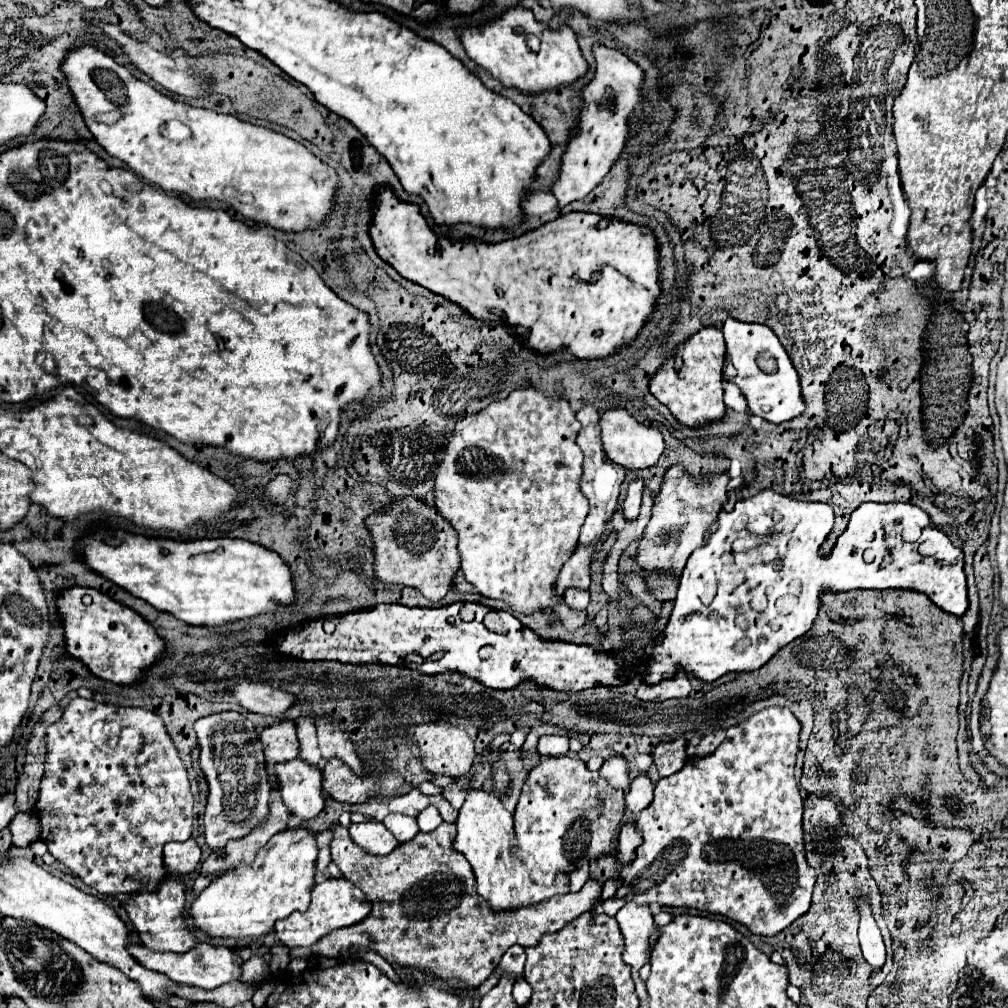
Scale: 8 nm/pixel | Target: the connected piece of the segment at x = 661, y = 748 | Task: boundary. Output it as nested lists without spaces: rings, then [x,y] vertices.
[[[684,738],[666,742],[666,744],[658,744],[654,748],[652,758],[654,758],[654,764],[656,764],[660,776],[670,776],[670,774],[678,772],[684,766],[684,762],[688,760]]]

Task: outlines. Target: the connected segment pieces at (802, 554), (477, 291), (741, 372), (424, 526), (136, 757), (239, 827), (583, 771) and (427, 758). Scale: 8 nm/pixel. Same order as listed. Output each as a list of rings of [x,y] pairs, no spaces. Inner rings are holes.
[[[770,488],[760,490],[752,498],[740,498],[732,512],[720,510],[716,530],[706,532],[704,546],[696,548],[682,572],[674,610],[668,620],[662,640],[654,644],[650,660],[644,662],[644,682],[656,684],[662,678],[674,676],[676,668],[692,672],[704,682],[712,682],[728,672],[752,672],[766,664],[778,648],[806,634],[820,610],[824,592],[848,592],[856,588],[902,588],[916,590],[934,600],[942,610],[962,616],[968,606],[966,576],[962,570],[964,554],[950,538],[932,524],[932,520],[914,504],[902,502],[864,502],[850,516],[847,528],[838,538],[828,556],[820,556],[820,544],[834,524],[834,512],[826,502],[802,502],[778,494]],[[756,566],[756,582],[746,582],[746,568]]]
[[[382,188],[376,194],[370,234],[378,256],[402,278],[458,304],[464,312],[468,312],[468,316],[482,320],[484,324],[500,322],[504,312],[508,324],[530,328],[530,342],[526,348],[540,354],[566,350],[578,360],[604,360],[636,340],[644,324],[654,314],[656,300],[662,294],[658,268],[660,246],[654,232],[648,226],[600,214],[570,212],[540,226],[538,230],[498,244],[476,240],[452,244],[448,238],[438,238],[430,230],[418,206],[400,202],[390,188]],[[598,268],[602,268],[600,280],[596,284],[588,284],[590,274]]]
[[[728,318],[724,322],[722,332],[728,346],[726,362],[724,362],[724,380],[734,382],[742,390],[744,398],[748,400],[750,412],[772,424],[782,424],[786,420],[800,416],[806,408],[802,392],[800,392],[800,380],[778,336],[764,324],[748,324],[748,322],[738,322],[734,318]],[[762,352],[770,352],[776,358],[778,370],[774,374],[766,374],[756,366],[756,358]]]
[[[416,498],[392,502],[386,512],[366,518],[376,550],[376,578],[388,584],[404,584],[418,588],[428,600],[438,602],[446,596],[454,582],[460,558],[456,550],[456,532],[440,516],[440,512]]]
[[[74,698],[68,704],[68,708],[64,710],[64,716],[48,728],[46,748],[48,748],[46,772],[44,772],[44,778],[40,784],[40,798],[34,806],[34,812],[40,818],[42,840],[48,844],[50,854],[58,862],[68,866],[84,884],[96,888],[102,894],[134,894],[142,888],[152,892],[166,878],[166,870],[162,864],[164,844],[170,840],[176,840],[176,842],[188,840],[192,834],[192,822],[194,822],[194,812],[192,812],[194,800],[192,800],[192,792],[190,792],[188,772],[186,772],[186,768],[178,756],[174,740],[168,734],[162,718],[156,712],[150,712],[144,708],[124,708],[124,706],[114,706],[114,704],[98,704],[98,702],[86,700],[86,698]]]
[[[242,712],[210,714],[194,722],[200,746],[200,768],[208,780],[210,794],[204,814],[204,836],[212,850],[224,848],[228,840],[248,836],[268,820],[270,782],[264,766],[264,754],[254,724]]]
[[[568,756],[546,758],[536,768],[532,768],[524,780],[520,800],[514,810],[514,834],[516,848],[514,852],[526,852],[534,860],[534,868],[530,872],[532,882],[550,886],[558,874],[572,874],[582,860],[594,862],[606,856],[616,844],[620,824],[624,816],[624,792],[614,790],[598,772],[590,772],[582,760],[574,760]]]
[[[420,724],[414,730],[424,770],[458,778],[466,774],[474,762],[474,742],[470,736],[444,724]]]

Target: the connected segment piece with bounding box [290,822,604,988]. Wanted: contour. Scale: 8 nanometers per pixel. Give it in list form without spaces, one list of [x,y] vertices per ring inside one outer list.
[[[442,822],[430,834],[418,832],[412,840],[398,844],[386,856],[364,852],[352,842],[348,830],[340,824],[332,824],[328,830],[334,834],[330,844],[332,862],[340,868],[346,880],[364,892],[366,900],[372,902],[372,912],[368,914],[368,920],[362,920],[352,928],[330,932],[312,948],[292,948],[292,960],[310,956],[338,958],[350,952],[374,950],[394,966],[418,968],[448,986],[478,988],[512,944],[524,948],[534,946],[542,934],[564,928],[584,912],[604,913],[603,902],[599,901],[602,884],[592,878],[580,892],[556,896],[536,908],[492,912],[476,894],[472,866],[464,854],[454,848],[456,824]]]

